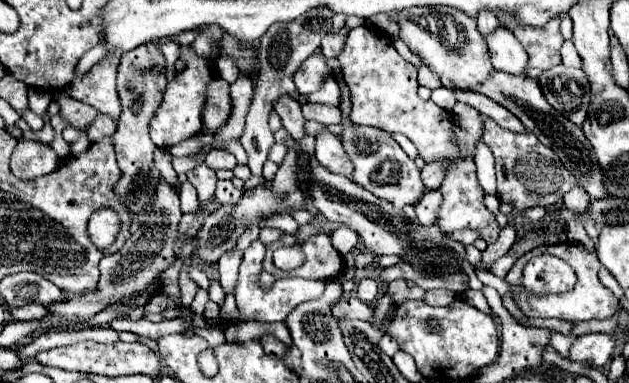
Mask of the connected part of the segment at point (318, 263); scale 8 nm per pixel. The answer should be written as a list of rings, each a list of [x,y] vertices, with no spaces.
[[[285,233],[285,235],[281,235],[279,241],[267,245],[267,255],[265,255],[265,261],[263,261],[263,271],[271,273],[275,279],[303,277],[303,279],[319,279],[319,281],[335,279],[335,277],[339,277],[345,271],[343,257],[333,249],[331,239],[325,233],[313,235],[307,241],[303,241],[307,261],[301,267],[297,267],[293,271],[281,271],[281,269],[277,269],[273,265],[273,259],[271,259],[273,251],[279,245],[293,245],[293,243],[297,243],[297,235],[287,235]]]

